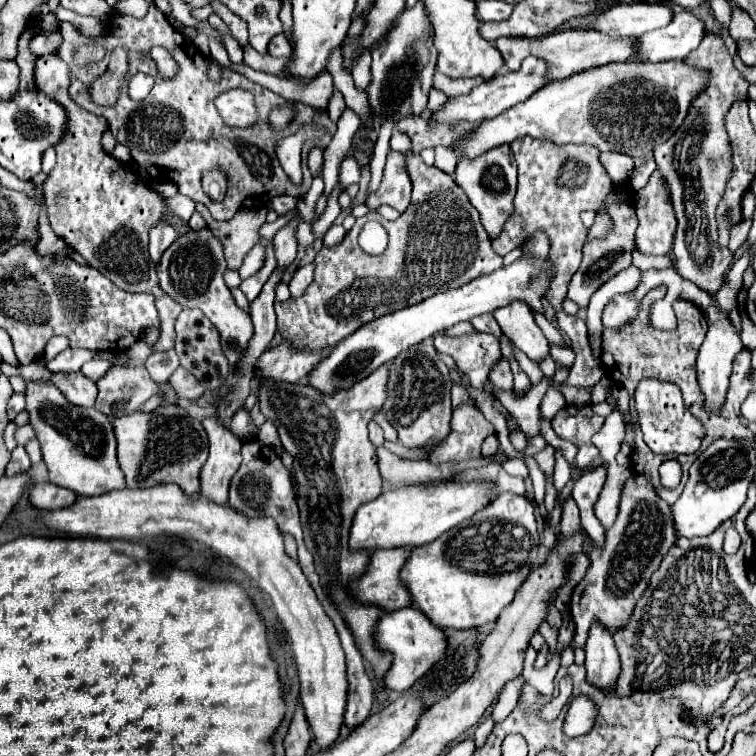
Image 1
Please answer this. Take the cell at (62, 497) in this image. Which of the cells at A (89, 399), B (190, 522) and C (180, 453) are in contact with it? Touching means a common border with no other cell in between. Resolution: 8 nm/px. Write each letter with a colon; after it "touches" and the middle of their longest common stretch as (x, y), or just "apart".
A: apart
B: touches (62, 508)
C: apart

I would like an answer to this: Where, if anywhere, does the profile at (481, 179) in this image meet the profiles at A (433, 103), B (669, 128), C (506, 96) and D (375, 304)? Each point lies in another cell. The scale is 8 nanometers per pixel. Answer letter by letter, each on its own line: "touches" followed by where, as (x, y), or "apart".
A: apart
B: touches (485, 151)
C: apart
D: touches (465, 194)

